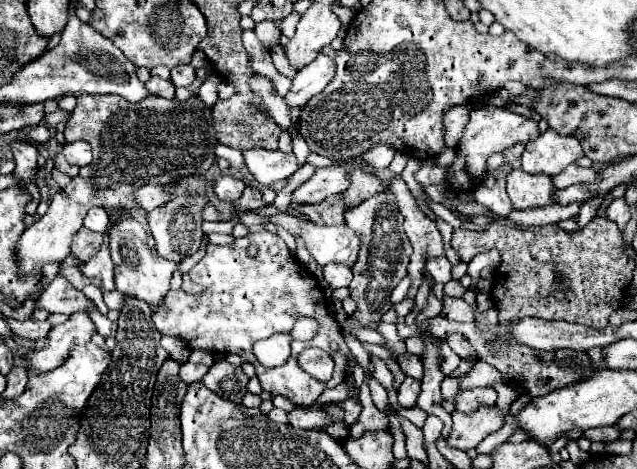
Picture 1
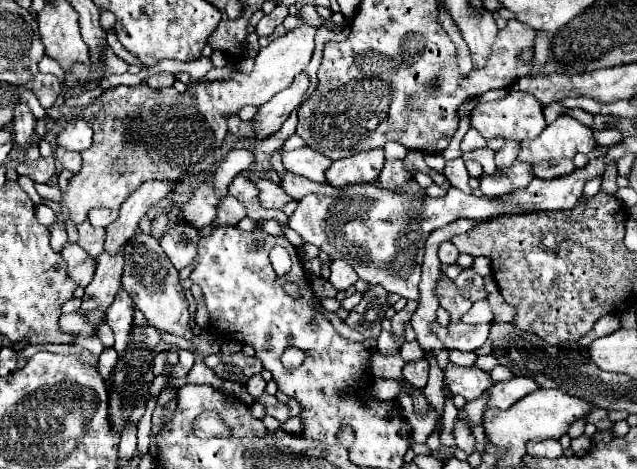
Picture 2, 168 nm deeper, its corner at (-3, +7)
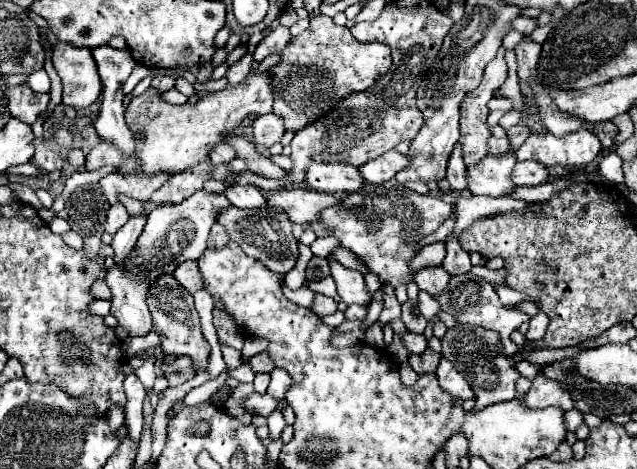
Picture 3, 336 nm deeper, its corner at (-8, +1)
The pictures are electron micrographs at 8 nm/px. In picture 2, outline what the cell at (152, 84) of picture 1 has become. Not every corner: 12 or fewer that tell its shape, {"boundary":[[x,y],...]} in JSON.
{"boundary":[[159,72],[147,78],[151,88],[173,86],[175,76]]}

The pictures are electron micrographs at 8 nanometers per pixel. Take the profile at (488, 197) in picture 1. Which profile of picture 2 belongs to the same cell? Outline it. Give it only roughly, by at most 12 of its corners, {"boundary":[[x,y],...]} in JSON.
{"boundary":[[505,140],[503,148],[495,154],[499,168],[507,168],[517,158],[519,144]]}

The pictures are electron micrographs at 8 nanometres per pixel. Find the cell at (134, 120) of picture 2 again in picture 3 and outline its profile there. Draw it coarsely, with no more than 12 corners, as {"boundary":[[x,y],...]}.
{"boundary":[[274,74],[174,106],[148,88],[124,112],[136,156],[100,140],[86,170],[178,174],[250,114],[272,112]]}

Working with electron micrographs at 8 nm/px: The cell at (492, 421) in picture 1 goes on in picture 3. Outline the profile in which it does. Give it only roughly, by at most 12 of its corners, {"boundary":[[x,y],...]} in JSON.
{"boundary":[[532,380],[520,398],[528,408],[560,406],[572,410],[572,398],[558,382]]}

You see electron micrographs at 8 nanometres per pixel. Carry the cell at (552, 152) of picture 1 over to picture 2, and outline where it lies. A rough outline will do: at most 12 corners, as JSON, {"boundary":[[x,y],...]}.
{"boundary":[[563,114],[535,140],[519,162],[573,158],[595,148],[593,130]]}

